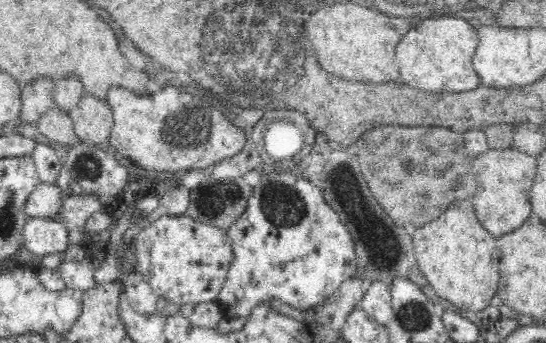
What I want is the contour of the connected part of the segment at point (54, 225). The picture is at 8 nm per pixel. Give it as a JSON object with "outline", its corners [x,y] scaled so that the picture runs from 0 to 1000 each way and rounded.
{"outline":[[[53,633],[44,662],[46,720],[71,752],[112,741],[126,720],[126,656],[97,633]]]}

